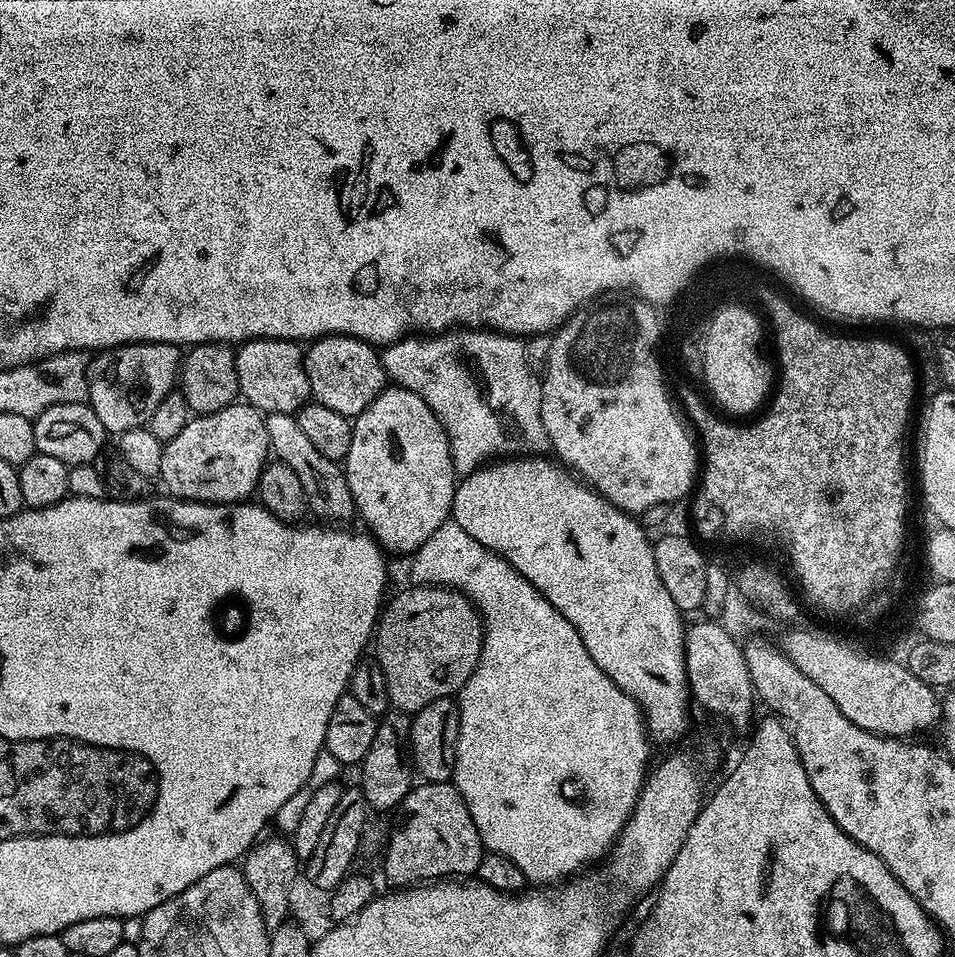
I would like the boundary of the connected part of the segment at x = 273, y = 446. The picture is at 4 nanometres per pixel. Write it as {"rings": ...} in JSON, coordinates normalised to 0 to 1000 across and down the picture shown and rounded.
{"rings":[[[283,431],[276,436],[279,441],[279,458],[284,475],[295,482],[312,501],[316,503],[316,512],[320,512],[323,530],[336,539],[339,545],[364,545],[368,539],[374,538],[373,526],[369,522],[366,508],[360,498],[360,490],[353,482],[338,476],[325,463],[325,457],[312,445],[309,434],[304,431]]]}

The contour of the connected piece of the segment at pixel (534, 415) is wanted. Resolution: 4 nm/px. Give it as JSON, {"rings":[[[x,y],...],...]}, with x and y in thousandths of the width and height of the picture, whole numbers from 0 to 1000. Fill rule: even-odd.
{"rings":[[[479,341],[443,353],[431,349],[414,355],[398,368],[398,377],[403,394],[414,404],[438,412],[438,416],[442,416],[442,420],[446,420],[463,441],[479,498],[491,497],[497,489],[520,479],[540,479],[546,474],[575,471],[572,445],[568,445],[568,397],[553,379],[553,365],[546,352],[516,347],[506,341]]]}

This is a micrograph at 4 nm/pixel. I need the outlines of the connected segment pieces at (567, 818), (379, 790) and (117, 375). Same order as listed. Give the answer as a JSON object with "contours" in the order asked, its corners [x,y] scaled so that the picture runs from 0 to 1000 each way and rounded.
{"contours":[[[[475,546],[464,548],[459,550],[459,554],[454,554],[454,558],[450,558],[450,562],[446,562],[446,566],[442,566],[442,571],[438,576],[430,578],[431,585],[431,602],[436,610],[460,610],[470,614],[476,614],[477,618],[486,620],[493,627],[495,633],[503,638],[503,647],[507,650],[507,670],[505,671],[505,683],[501,696],[496,700],[496,704],[492,704],[489,713],[482,718],[480,724],[480,735],[482,737],[482,758],[480,759],[480,771],[477,772],[477,799],[473,806],[475,818],[479,825],[484,830],[484,834],[488,838],[488,842],[492,846],[492,855],[496,855],[496,863],[501,863],[501,871],[505,876],[508,887],[513,890],[520,890],[530,897],[534,897],[534,901],[538,901],[538,905],[542,905],[542,909],[547,909],[550,921],[557,926],[582,926],[587,922],[594,921],[596,917],[602,916],[603,911],[610,905],[612,899],[624,899],[627,894],[636,896],[639,887],[649,877],[649,869],[653,865],[653,861],[658,858],[662,847],[666,844],[666,835],[669,834],[670,828],[674,824],[674,816],[681,806],[681,797],[679,798],[679,789],[682,788],[684,778],[681,776],[681,770],[677,761],[674,760],[674,746],[670,743],[670,738],[664,729],[660,729],[660,725],[655,725],[648,719],[642,711],[630,700],[626,700],[626,692],[622,692],[622,688],[618,688],[618,679],[614,679],[614,675],[609,675],[609,667],[605,667],[605,658],[601,658],[601,654],[597,654],[597,650],[593,650],[593,646],[588,646],[588,642],[584,642],[584,637],[580,637],[580,633],[576,633],[576,629],[572,629],[572,625],[563,617],[559,617],[559,612],[555,612],[555,608],[551,608],[551,604],[547,604],[547,600],[542,600],[532,585],[520,581],[518,577],[507,573],[505,566],[496,566],[496,562],[492,562],[492,558],[488,558],[488,554],[484,554],[484,550]]],[[[407,742],[397,749],[392,775],[387,775],[387,784],[383,784],[383,792],[375,803],[377,806],[375,822],[381,828],[386,845],[394,847],[395,844],[398,848],[406,848],[409,844],[418,845],[422,841],[425,830],[434,822],[430,758],[431,748],[418,742]]],[[[149,357],[148,359],[126,359],[123,364],[102,367],[92,382],[92,417],[103,441],[107,441],[110,452],[125,454],[154,444],[165,422],[185,404],[188,393],[191,368],[185,361],[170,357]]]]}

